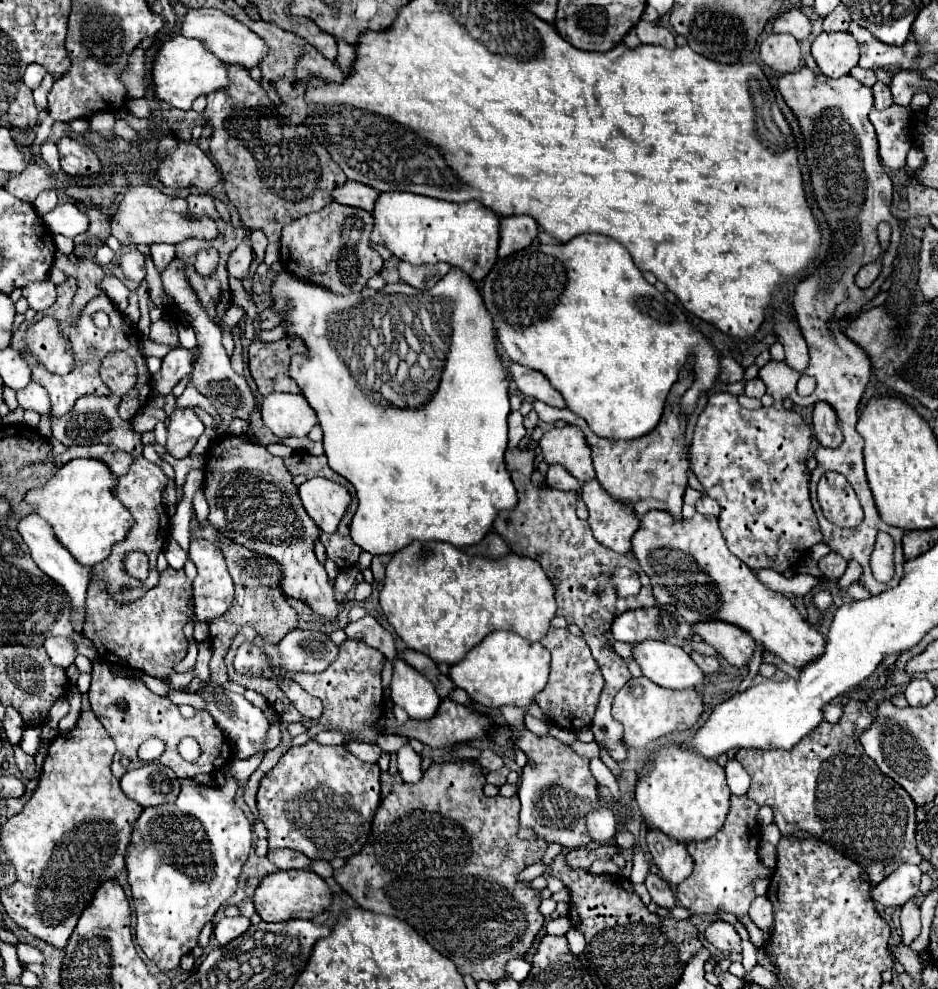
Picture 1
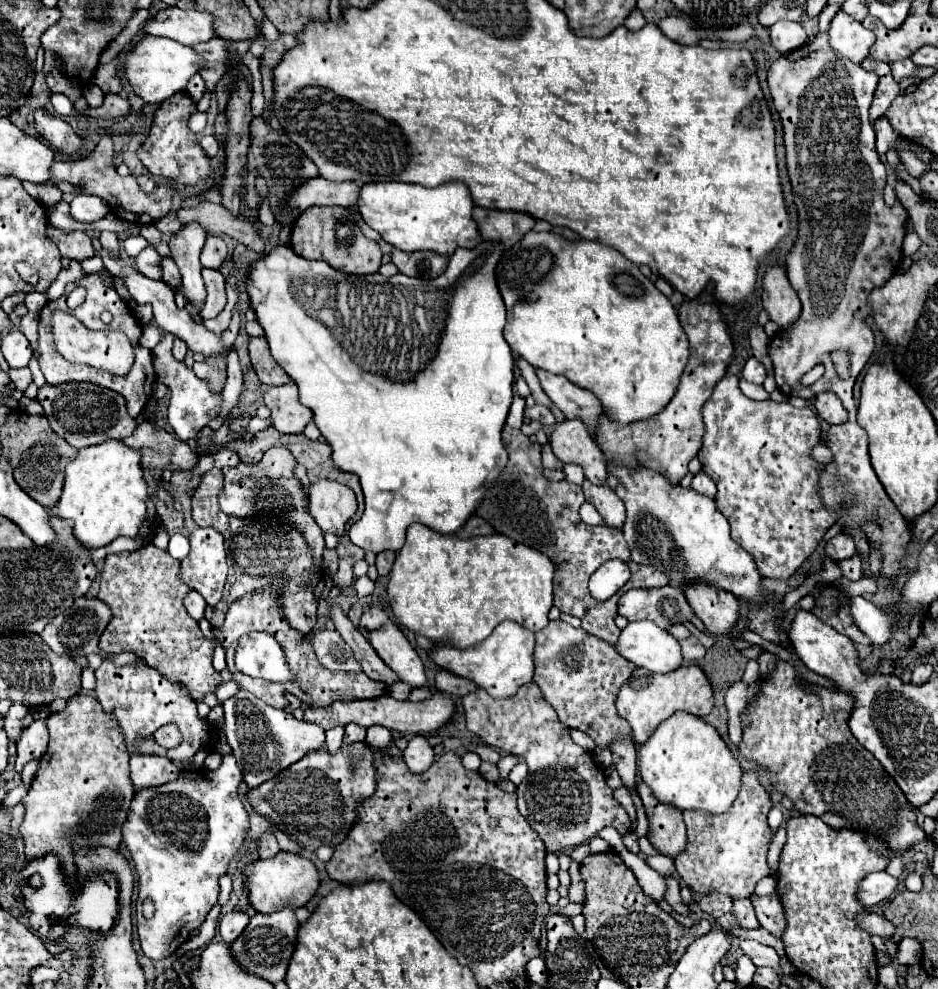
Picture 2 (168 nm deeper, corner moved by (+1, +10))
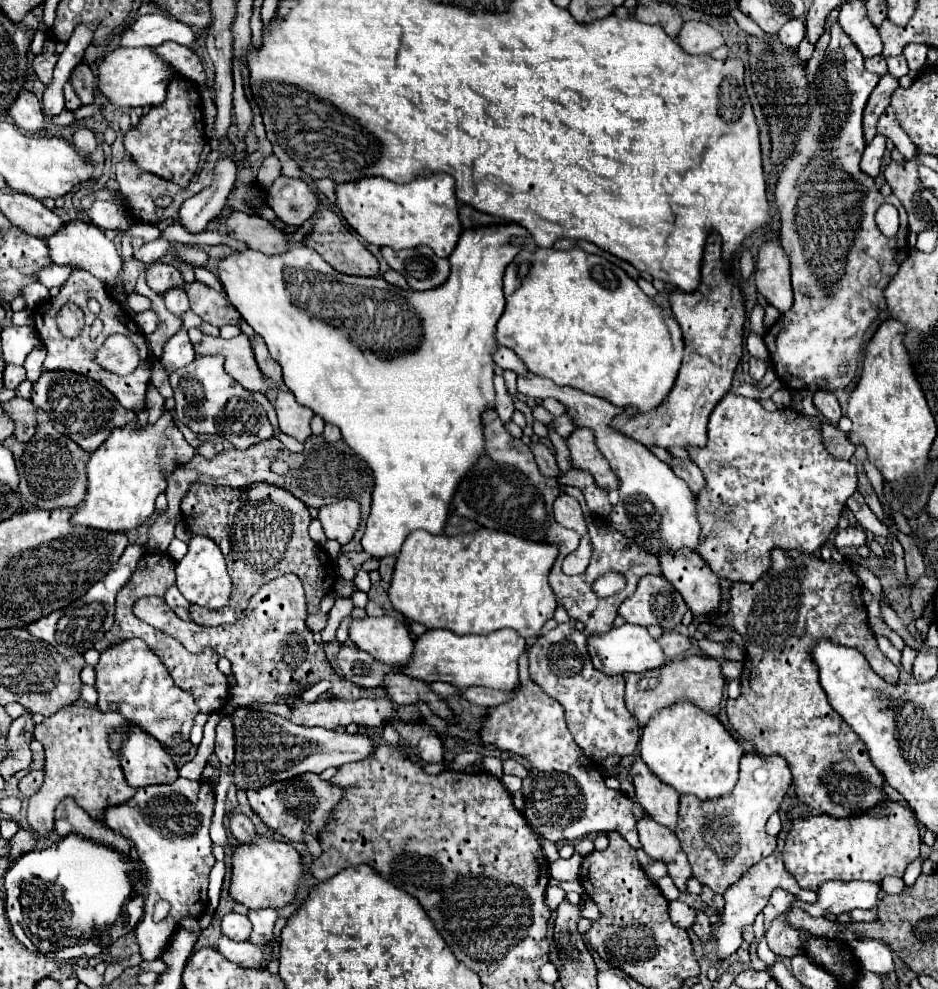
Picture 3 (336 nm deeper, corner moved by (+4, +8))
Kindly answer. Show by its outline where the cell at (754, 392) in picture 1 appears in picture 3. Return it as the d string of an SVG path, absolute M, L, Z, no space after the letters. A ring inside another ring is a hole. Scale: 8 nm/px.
M750 358L748 374L754 378L754 382L760 382L764 378L764 372L766 372L766 362L760 358Z

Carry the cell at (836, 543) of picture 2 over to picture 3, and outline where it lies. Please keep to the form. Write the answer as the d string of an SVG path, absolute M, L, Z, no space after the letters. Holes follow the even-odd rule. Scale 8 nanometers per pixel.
M844 528L836 534L834 538L834 546L840 550L840 548L848 548L848 546L862 546L866 544L866 532L862 528Z

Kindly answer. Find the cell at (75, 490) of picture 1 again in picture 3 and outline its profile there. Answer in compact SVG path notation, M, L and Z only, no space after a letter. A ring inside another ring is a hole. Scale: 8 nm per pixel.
M166 412L156 424L148 424L144 430L138 422L128 428L114 428L108 440L92 452L86 462L86 498L70 518L72 524L88 526L104 532L130 532L138 530L152 514L154 500L160 490L166 490L164 472L170 472L174 464L186 462L194 456L194 448L184 440L182 432Z

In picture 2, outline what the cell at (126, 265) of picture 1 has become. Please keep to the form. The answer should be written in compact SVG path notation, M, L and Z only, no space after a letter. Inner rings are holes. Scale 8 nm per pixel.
M147 246L137 258L135 258L135 268L141 270L141 274L153 278L153 280L161 280L161 256L157 254L155 248Z

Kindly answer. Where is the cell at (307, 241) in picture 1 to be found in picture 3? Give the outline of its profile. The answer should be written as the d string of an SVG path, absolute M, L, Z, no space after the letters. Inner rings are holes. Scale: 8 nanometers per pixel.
M320 206L316 214L312 214L310 220L312 220L312 230L304 238L302 244L316 250L334 270L342 274L350 274L350 276L376 276L378 274L378 260L374 258L374 254L366 250L366 246L342 224L342 220L328 206Z

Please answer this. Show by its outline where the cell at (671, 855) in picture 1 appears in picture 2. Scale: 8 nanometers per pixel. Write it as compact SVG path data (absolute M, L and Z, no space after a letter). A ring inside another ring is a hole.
M645 782L637 784L637 792L643 800L645 814L649 818L649 842L665 856L675 858L687 842L685 834L685 822L681 816L681 810L677 810L671 804L659 802L651 788L645 786Z

